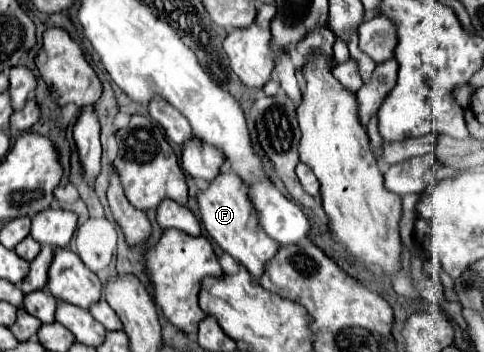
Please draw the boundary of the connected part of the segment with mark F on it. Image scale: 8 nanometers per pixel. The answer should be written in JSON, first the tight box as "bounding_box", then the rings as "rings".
{"bounding_box":[198,171,278,279],"rings":[[[232,171],[230,175],[220,173],[214,181],[210,181],[208,189],[198,193],[198,207],[200,219],[210,237],[238,263],[242,263],[250,271],[250,275],[260,279],[260,275],[264,273],[264,263],[276,255],[278,243],[274,243],[274,239],[270,239],[260,227],[256,211],[252,211],[252,203],[248,203],[244,181]]]}

